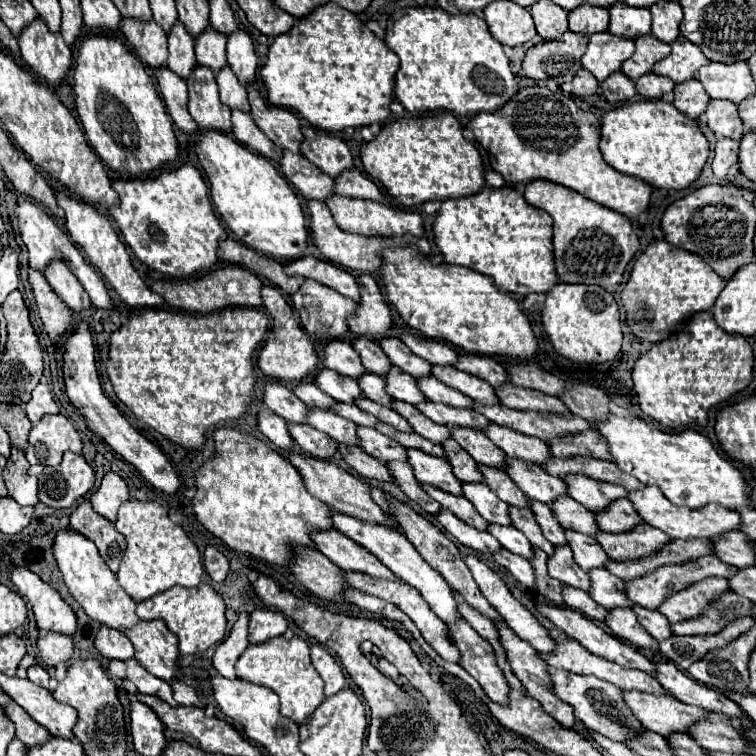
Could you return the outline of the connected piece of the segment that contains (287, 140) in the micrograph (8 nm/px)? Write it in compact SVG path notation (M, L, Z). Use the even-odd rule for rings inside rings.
M255 84L247 86L249 92L249 104L251 104L251 118L255 124L283 150L299 152L299 144L303 140L301 126L297 116L291 110L267 106L265 98L259 94L259 88Z

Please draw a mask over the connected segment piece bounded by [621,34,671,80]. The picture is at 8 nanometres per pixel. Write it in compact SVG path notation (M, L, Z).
M651 34L639 36L639 40L635 40L635 46L637 46L635 56L631 56L631 60L627 60L627 62L623 64L623 68L621 68L623 74L625 74L627 78L631 78L631 80L637 80L637 78L641 78L643 74L651 72L653 64L655 64L657 60L669 56L669 52L671 52L671 46L669 46L669 44L657 40L657 38L651 36Z

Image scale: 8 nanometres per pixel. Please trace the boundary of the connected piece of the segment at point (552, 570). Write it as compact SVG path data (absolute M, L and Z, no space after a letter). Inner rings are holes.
M555 546L555 552L547 558L547 570L551 578L557 578L563 584L569 584L573 588L581 588L587 590L587 572L583 572L573 556L571 550L567 546Z

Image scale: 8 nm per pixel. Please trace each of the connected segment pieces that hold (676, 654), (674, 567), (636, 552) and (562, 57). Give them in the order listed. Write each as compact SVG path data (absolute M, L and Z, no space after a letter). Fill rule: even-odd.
M741 616L727 624L717 634L701 634L701 636L671 636L663 642L659 642L661 654L671 660L679 670L687 670L695 660L701 660L711 648L717 648L719 644L727 644L727 640L735 640L743 628L751 628L753 620L749 616Z
M701 556L697 560L689 560L689 562L681 562L681 564L667 564L657 568L651 574L633 578L625 582L625 594L633 604L645 606L655 610L659 606L659 600L663 600L663 596L671 596L671 592L677 592L679 588L683 588L683 584L691 584L691 580L703 580L703 576L721 576L721 578L729 578L737 572L735 566L731 564L723 564L717 556Z
M637 524L633 530L623 534L597 532L595 540L611 560L637 560L649 556L651 552L657 552L671 538L667 538L665 532L659 532L657 528Z
M569 32L563 40L539 42L529 48L523 60L523 70L535 80L563 78L563 82L569 82L581 70L581 56L585 50L587 36Z

